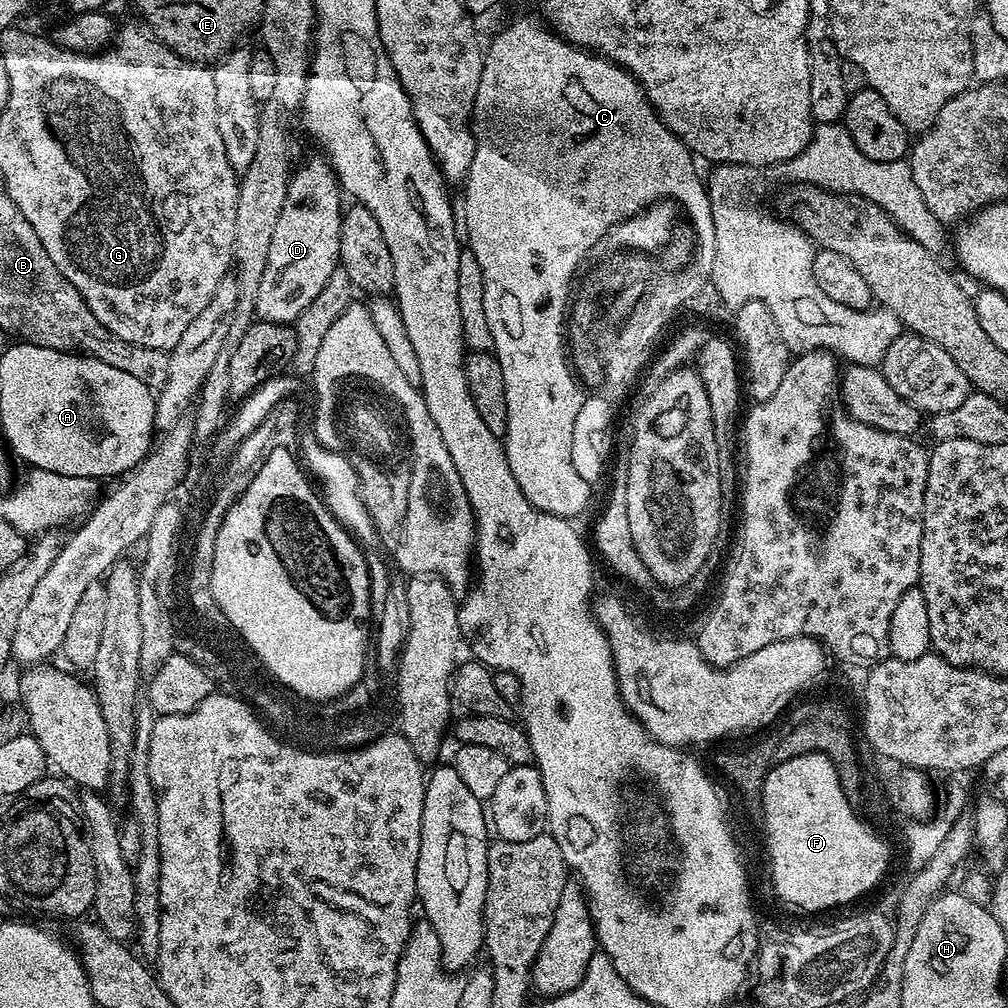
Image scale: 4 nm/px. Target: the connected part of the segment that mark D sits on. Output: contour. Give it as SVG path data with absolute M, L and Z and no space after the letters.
M315 155L289 175L286 202L274 225L274 238L270 238L270 254L266 254L266 270L262 270L262 282L258 282L255 311L266 322L295 325L340 263L342 189L332 165L323 155Z

